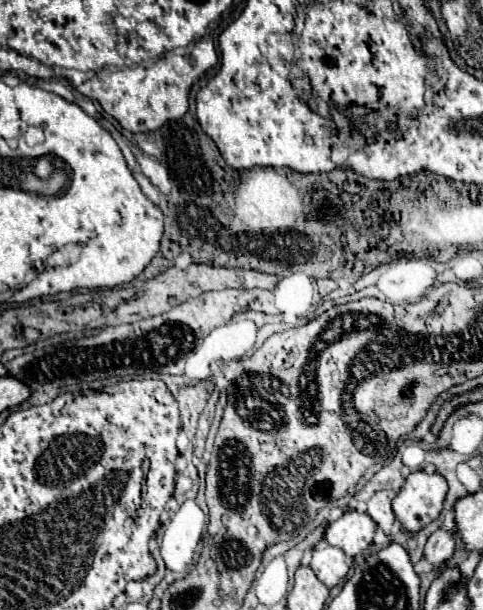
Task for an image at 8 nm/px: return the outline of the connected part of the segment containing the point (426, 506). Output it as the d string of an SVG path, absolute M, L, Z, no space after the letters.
M423 470L413 472L391 508L395 518L401 522L401 528L409 534L417 534L429 522L437 520L443 508L443 498L447 494L447 482L437 472L427 474Z

